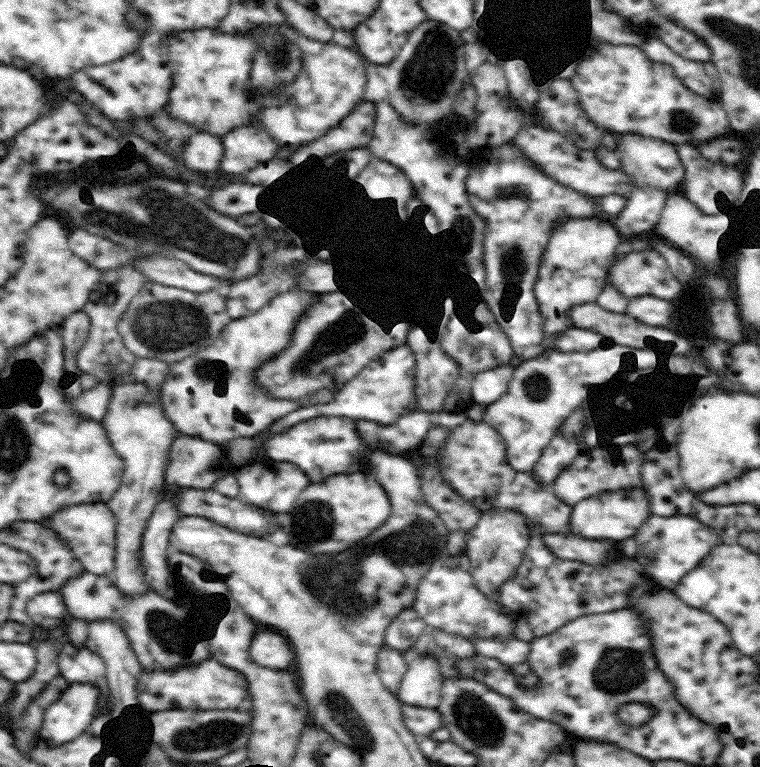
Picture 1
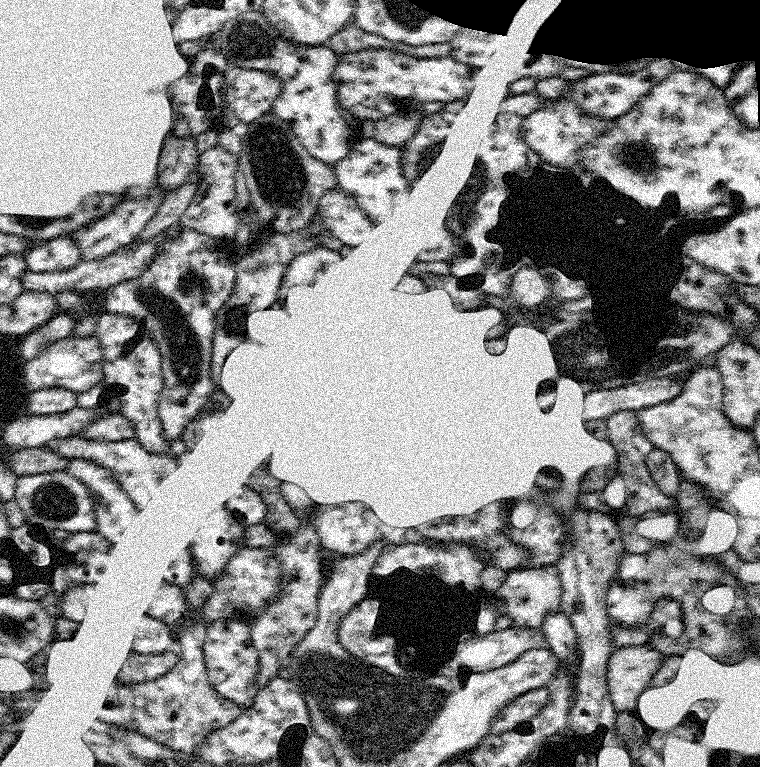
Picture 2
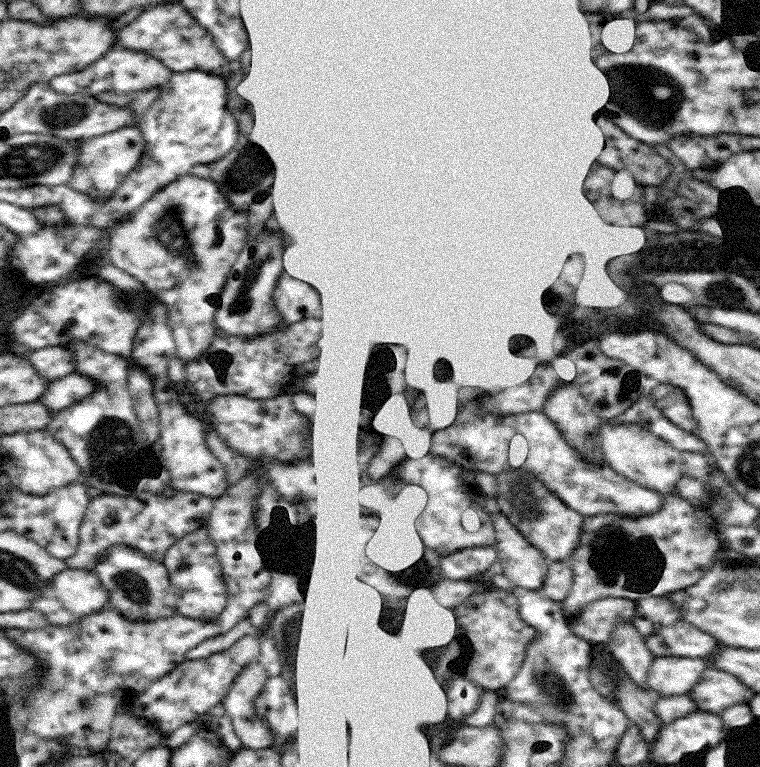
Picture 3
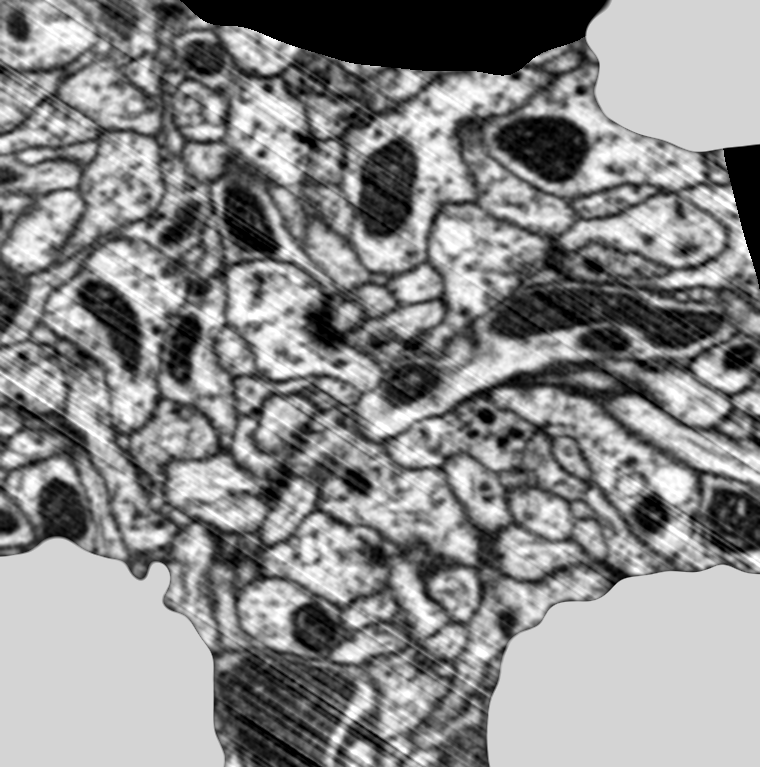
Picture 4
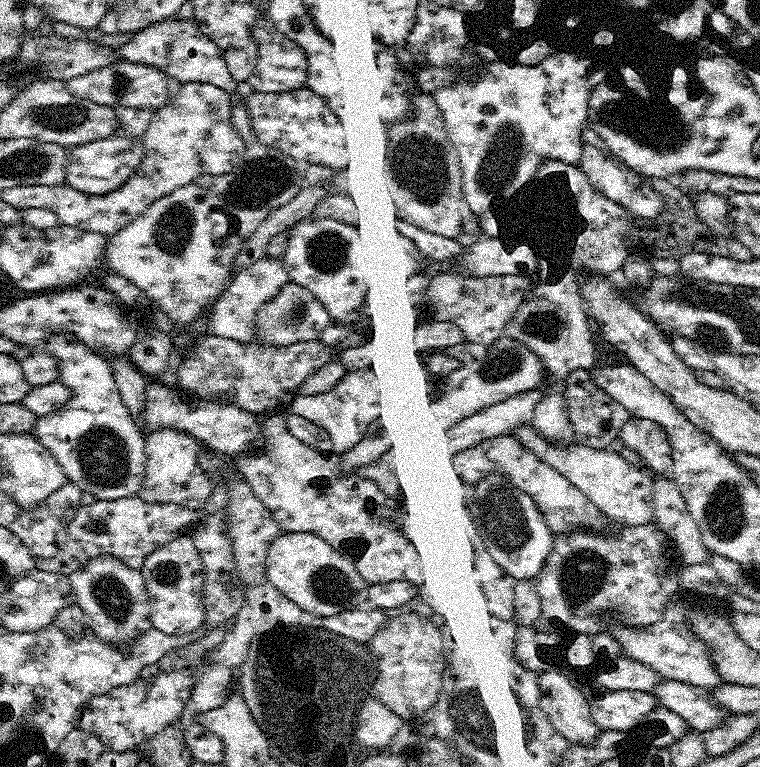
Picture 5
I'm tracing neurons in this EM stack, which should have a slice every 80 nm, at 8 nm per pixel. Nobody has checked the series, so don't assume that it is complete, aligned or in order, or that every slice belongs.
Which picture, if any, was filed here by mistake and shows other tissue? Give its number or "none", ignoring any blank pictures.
none

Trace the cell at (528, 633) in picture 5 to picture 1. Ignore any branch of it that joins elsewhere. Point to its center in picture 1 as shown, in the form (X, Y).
(88, 529)

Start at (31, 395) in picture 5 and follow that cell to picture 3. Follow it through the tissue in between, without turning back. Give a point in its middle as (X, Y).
(70, 390)

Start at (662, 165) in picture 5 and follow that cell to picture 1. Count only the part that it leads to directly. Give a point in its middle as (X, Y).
(64, 11)

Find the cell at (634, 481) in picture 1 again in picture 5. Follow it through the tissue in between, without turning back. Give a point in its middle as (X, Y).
(128, 529)

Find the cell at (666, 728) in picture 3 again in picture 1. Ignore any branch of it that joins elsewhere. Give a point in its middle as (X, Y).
(16, 662)

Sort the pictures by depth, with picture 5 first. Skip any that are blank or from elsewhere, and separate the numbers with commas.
5, 3, 4, 2, 1

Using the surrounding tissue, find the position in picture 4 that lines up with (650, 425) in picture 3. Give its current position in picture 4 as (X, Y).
(544, 478)

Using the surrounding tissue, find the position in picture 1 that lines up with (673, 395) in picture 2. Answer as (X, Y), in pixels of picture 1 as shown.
(73, 256)

